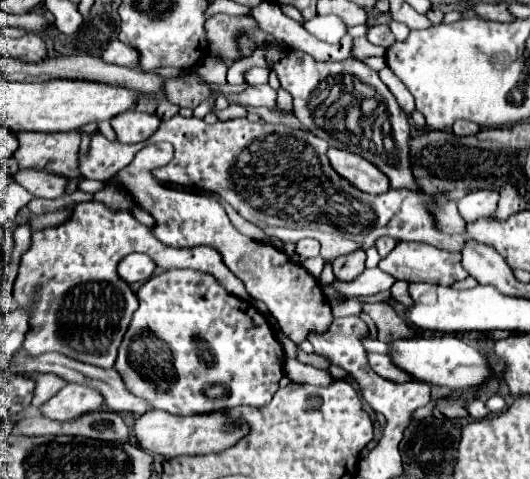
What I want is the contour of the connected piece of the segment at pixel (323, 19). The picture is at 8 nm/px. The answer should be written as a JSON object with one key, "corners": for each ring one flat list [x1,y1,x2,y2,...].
{"corners":[[314,16,302,24,310,34,326,42,338,42,346,34,346,26,338,16]]}

